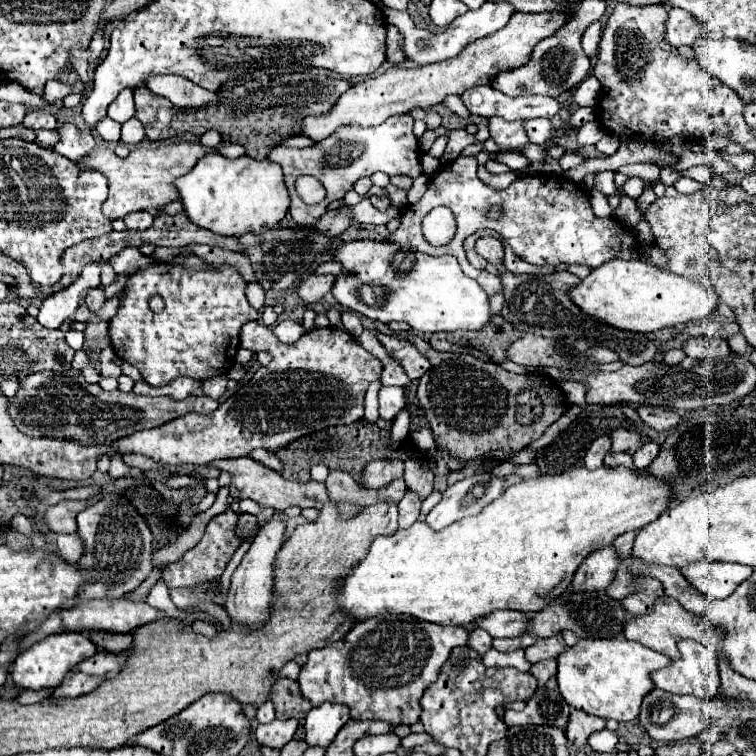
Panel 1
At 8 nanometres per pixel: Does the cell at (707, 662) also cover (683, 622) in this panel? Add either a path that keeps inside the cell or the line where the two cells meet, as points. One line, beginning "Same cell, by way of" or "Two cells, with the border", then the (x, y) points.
Two cells, with the border (672, 661), (681, 658), (677, 642), (682, 639), (693, 639), (705, 646), (716, 647)

